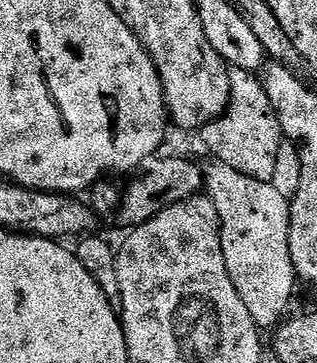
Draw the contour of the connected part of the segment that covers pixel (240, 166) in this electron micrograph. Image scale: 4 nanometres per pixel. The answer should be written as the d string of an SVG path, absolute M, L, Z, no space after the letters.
M243 77L243 82L235 92L235 101L238 100L239 107L233 105L230 113L210 122L213 128L216 128L216 136L225 136L229 134L232 140L224 143L218 150L219 161L234 171L243 179L258 184L271 185L276 174L276 164L278 162L278 152L281 142L284 142L284 135L281 130L281 123L273 113L273 107L270 106L270 98L264 92L264 87L259 81L255 82L255 77Z

